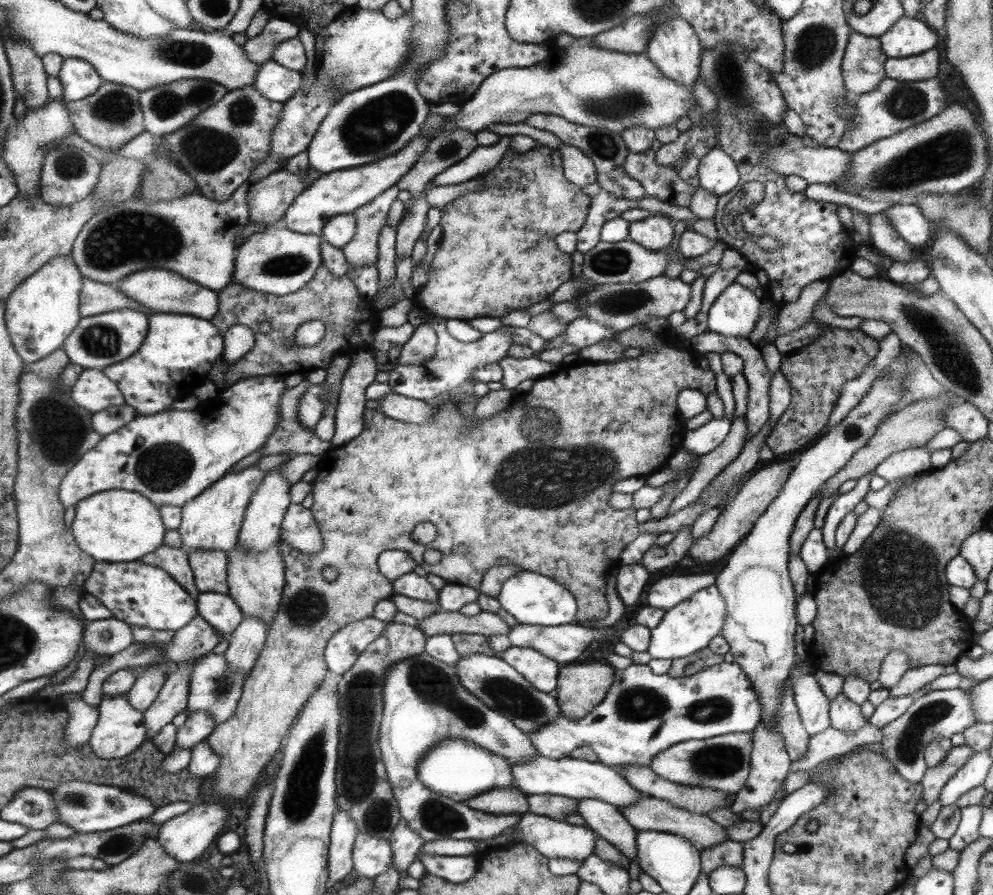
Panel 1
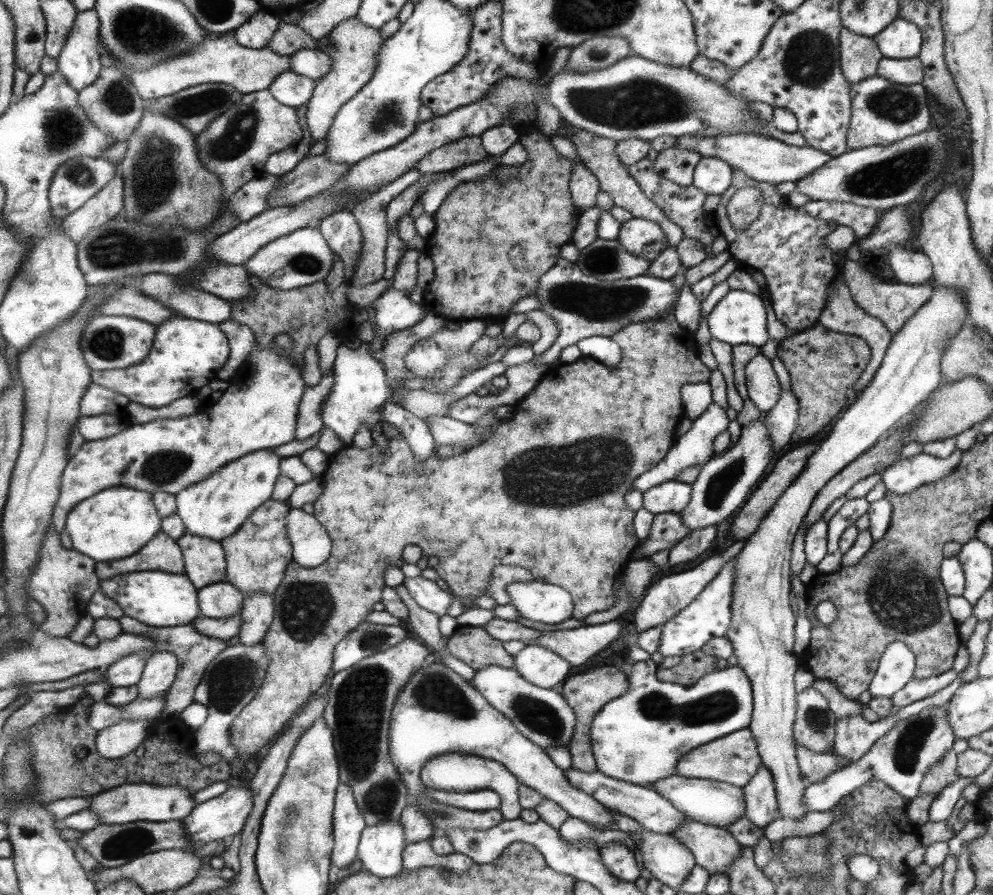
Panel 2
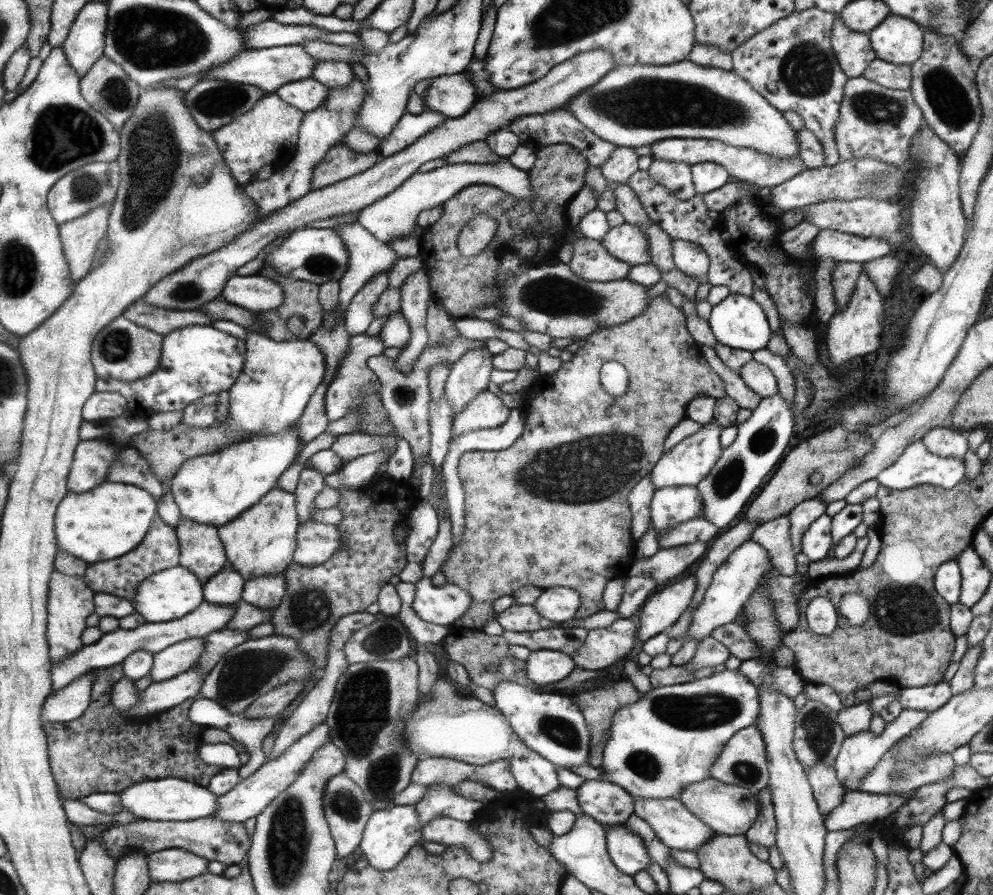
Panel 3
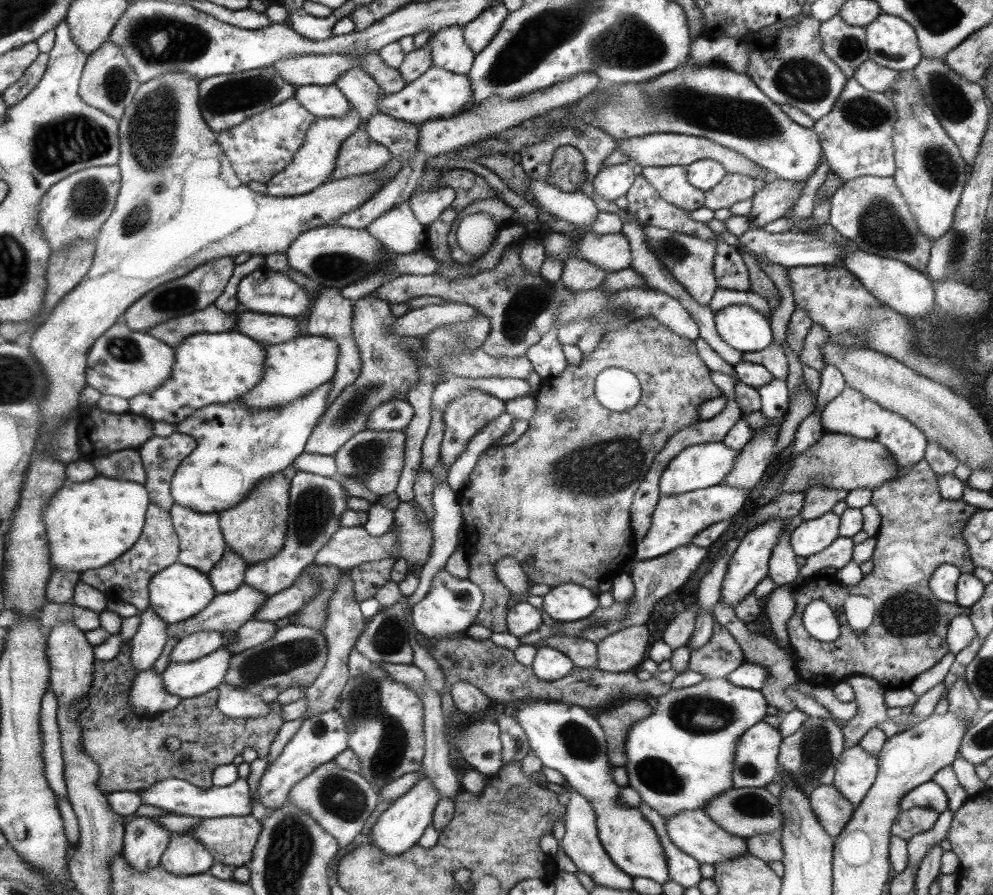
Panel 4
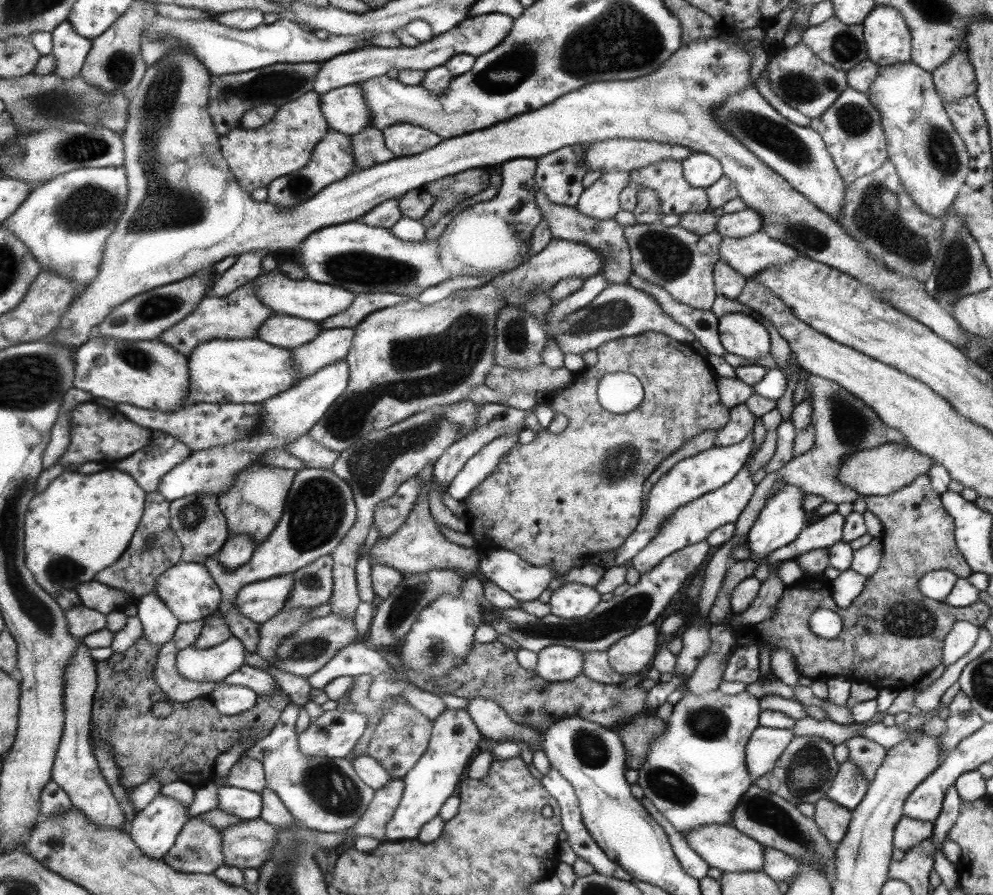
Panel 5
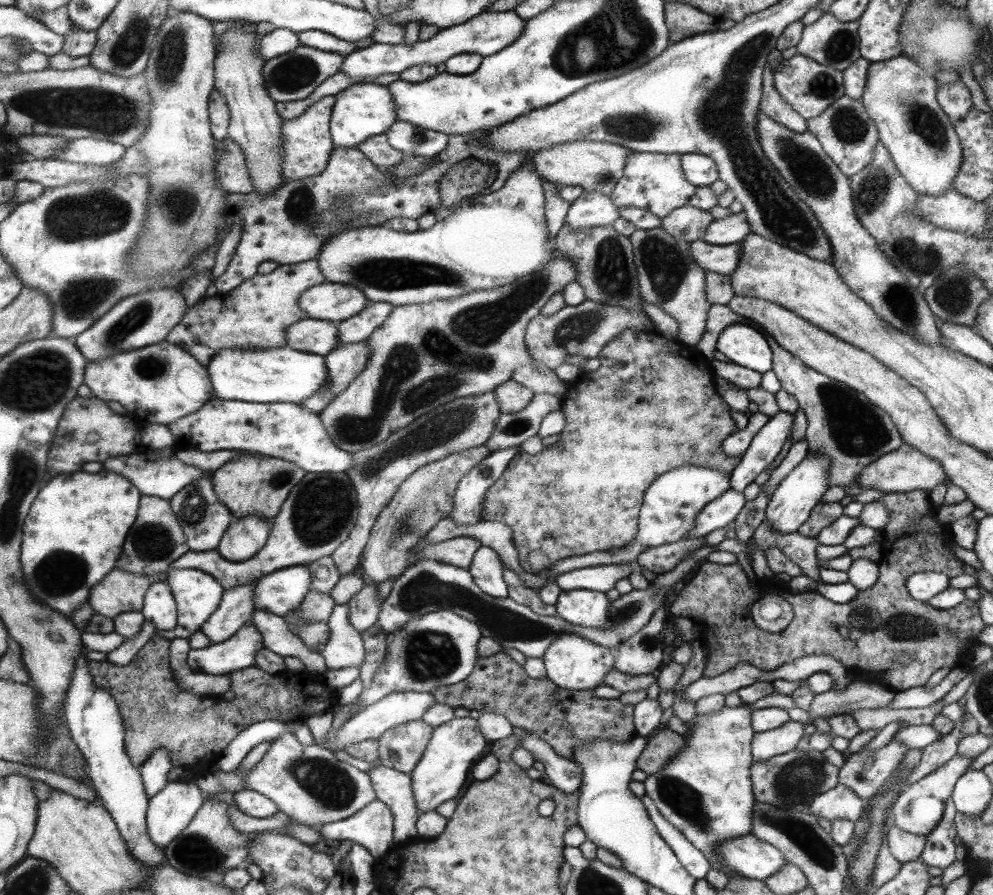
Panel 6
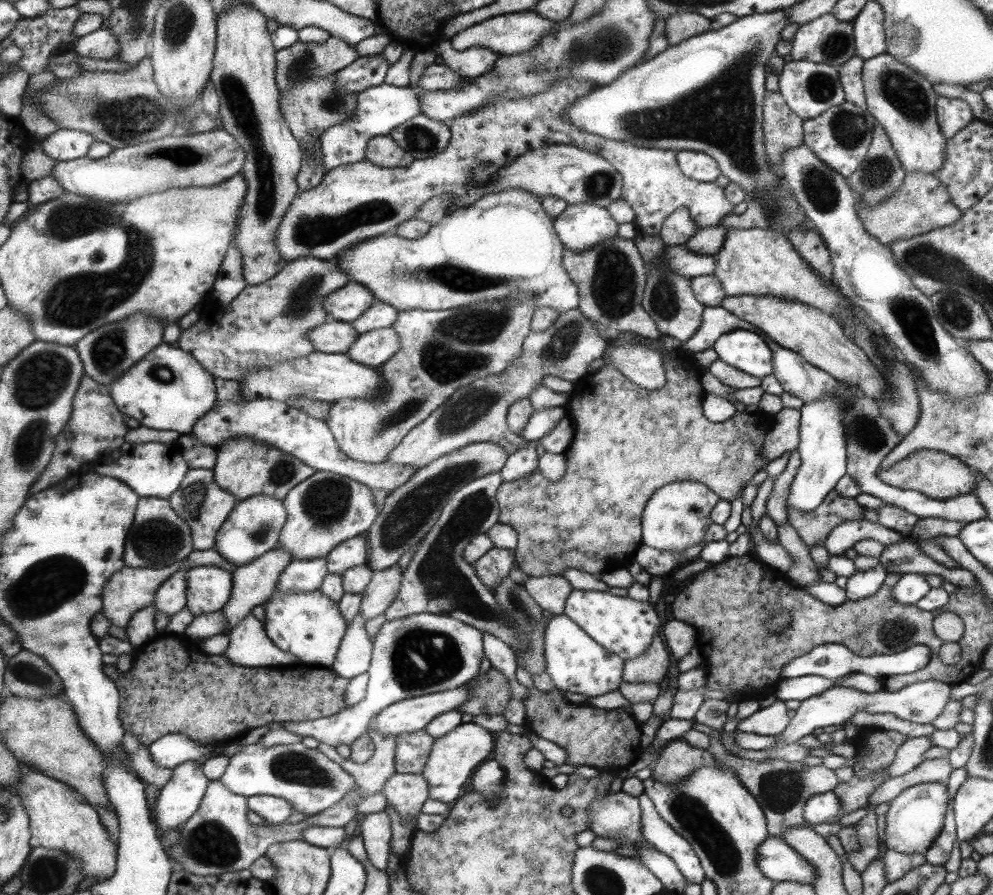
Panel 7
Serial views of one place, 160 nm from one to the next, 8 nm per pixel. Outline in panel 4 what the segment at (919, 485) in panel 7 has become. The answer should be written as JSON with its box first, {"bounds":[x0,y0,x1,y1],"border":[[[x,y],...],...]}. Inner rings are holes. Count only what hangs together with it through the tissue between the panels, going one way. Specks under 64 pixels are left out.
{"bounds":[774,431,898,496],"border":[[[825,431],[817,442],[792,460],[783,482],[774,496],[783,491],[804,492],[809,485],[850,491],[855,488],[877,488],[891,480],[898,472],[898,464],[886,448],[869,439]]]}

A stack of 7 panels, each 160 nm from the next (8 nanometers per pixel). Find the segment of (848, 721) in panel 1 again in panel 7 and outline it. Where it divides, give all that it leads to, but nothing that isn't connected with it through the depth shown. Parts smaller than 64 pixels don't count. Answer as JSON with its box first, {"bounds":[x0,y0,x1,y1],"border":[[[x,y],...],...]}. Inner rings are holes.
{"bounds":[802,791,865,827],"border":[[[832,791],[813,794],[806,800],[802,808],[803,818],[811,825],[825,822],[849,827],[861,820],[865,813],[864,808],[858,808],[853,812],[842,812],[838,798]]]}

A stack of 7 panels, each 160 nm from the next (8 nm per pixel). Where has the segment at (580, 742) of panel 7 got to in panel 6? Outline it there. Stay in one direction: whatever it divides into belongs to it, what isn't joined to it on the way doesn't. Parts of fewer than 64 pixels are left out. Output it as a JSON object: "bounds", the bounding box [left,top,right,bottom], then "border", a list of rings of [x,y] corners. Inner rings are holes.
{"bounds":[432,651,636,761],"border":[[[503,651],[486,658],[477,658],[465,680],[440,686],[432,695],[437,703],[451,708],[500,714],[512,726],[538,736],[555,754],[570,761],[574,746],[580,742],[590,742],[595,738],[629,742],[636,736],[632,721],[634,705],[621,704],[617,698],[599,699],[592,695],[592,690],[565,690],[547,678],[531,679],[524,668]]]}

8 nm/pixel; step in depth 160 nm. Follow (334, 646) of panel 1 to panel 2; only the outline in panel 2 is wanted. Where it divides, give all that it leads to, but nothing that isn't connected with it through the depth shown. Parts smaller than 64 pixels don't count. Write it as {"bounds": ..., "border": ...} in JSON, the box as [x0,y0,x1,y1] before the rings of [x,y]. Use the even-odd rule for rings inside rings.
{"bounds":[333,622,407,672],"border":[[[361,622],[336,645],[333,652],[333,672],[352,667],[361,659],[400,644],[407,637],[403,626]]]}

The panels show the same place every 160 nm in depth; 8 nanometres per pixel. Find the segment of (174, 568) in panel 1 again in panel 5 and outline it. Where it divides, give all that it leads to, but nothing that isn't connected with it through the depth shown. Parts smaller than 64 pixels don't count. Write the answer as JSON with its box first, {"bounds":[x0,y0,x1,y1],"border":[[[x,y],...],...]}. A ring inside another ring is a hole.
{"bounds":[96,490,184,600],"border":[[[158,490],[148,492],[147,498],[144,519],[133,536],[128,552],[113,567],[105,569],[96,577],[96,581],[131,593],[137,600],[155,591],[157,580],[173,566],[180,564],[184,555],[184,545],[172,528],[172,503]]]}

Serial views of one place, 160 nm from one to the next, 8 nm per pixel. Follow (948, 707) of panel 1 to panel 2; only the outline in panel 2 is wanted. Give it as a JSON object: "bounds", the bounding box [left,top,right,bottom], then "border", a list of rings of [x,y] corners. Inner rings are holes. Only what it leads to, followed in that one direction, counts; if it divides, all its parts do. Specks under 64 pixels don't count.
{"bounds":[804,708,955,811],"border":[[[923,708],[915,716],[907,720],[898,720],[898,723],[885,736],[875,741],[871,748],[853,763],[827,774],[819,782],[807,784],[804,791],[804,805],[809,811],[829,811],[843,798],[852,795],[860,787],[864,787],[870,780],[879,780],[889,786],[901,797],[910,800],[917,796],[924,774],[929,767],[935,764],[948,750],[955,739],[951,725],[948,724],[947,708]]]}

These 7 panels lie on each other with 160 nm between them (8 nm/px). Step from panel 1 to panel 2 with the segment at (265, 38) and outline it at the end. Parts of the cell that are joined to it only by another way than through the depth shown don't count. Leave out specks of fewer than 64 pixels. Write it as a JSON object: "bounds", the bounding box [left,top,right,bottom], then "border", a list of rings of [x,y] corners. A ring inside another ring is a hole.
{"bounds":[265,21,317,57],"border":[[[279,21],[277,31],[273,33],[271,41],[265,45],[265,48],[269,48],[279,56],[289,57],[303,48],[317,49],[317,41],[311,40],[297,26]]]}

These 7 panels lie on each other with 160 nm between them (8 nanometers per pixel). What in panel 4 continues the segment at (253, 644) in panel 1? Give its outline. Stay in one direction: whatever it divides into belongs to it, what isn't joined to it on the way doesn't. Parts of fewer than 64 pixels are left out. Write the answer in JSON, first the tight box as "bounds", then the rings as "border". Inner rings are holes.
{"bounds":[244,471,349,597],"border":[[[294,471],[289,484],[288,534],[284,547],[281,552],[263,562],[248,566],[244,573],[244,584],[247,587],[263,591],[269,597],[296,582],[301,572],[313,563],[316,553],[332,540],[333,534],[340,528],[341,513],[348,510],[345,501],[349,495],[338,477],[325,478],[309,472]]]}

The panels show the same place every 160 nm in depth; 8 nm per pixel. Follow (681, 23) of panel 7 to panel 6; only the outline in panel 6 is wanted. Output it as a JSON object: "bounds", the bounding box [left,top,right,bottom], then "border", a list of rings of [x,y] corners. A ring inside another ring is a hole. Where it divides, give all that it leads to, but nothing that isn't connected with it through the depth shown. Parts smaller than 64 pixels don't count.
{"bounds":[664,1,722,43],"border":[[[680,1],[664,3],[664,20],[668,26],[670,42],[677,43],[691,36],[715,32],[722,24],[716,19]]]}

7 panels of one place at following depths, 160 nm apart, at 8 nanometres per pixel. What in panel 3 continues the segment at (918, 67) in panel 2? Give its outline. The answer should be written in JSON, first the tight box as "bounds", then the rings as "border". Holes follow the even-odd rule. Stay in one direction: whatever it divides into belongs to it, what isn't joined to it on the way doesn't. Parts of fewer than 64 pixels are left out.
{"bounds":[863,59,912,91],"border":[[[878,59],[868,65],[863,75],[883,88],[897,91],[908,90],[912,82],[912,70],[909,65],[895,65]]]}

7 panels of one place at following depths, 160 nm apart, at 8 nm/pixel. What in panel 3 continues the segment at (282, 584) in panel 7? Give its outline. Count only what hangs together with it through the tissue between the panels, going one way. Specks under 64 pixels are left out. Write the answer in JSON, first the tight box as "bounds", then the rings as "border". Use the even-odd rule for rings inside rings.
{"bounds":[52,601,235,692],"border":[[[204,601],[197,607],[196,611],[174,621],[162,623],[146,622],[133,630],[121,628],[112,633],[105,633],[103,639],[99,640],[96,644],[85,645],[75,655],[54,662],[52,668],[53,690],[54,692],[61,692],[75,679],[79,679],[93,669],[101,670],[111,668],[115,665],[121,665],[128,656],[133,655],[135,652],[147,651],[157,654],[167,648],[173,647],[173,644],[178,644],[188,639],[203,639],[203,637],[207,637],[209,634],[225,628],[226,624],[228,624],[231,617],[235,614],[235,611],[235,603],[232,605],[218,605]]]}

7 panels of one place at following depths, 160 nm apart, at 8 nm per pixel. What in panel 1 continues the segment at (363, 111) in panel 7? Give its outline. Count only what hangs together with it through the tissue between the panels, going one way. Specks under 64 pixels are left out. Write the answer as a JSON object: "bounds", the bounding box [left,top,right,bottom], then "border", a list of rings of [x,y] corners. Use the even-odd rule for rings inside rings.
{"bounds":[252,60,301,104],"border":[[[269,60],[260,66],[257,65],[252,88],[255,88],[261,96],[267,97],[269,101],[285,104],[301,89],[301,80],[300,72],[285,69],[283,65]]]}

